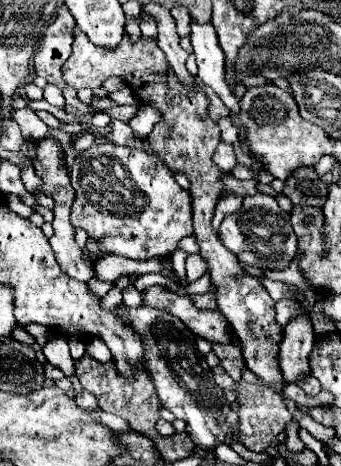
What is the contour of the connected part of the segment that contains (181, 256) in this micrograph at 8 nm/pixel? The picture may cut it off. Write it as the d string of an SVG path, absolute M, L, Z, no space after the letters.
M176 249L175 252L171 255L171 263L173 269L175 270L176 274L179 277L179 283L178 283L179 286L183 286L186 282L187 276L186 276L185 263L187 257L188 254L179 249Z

